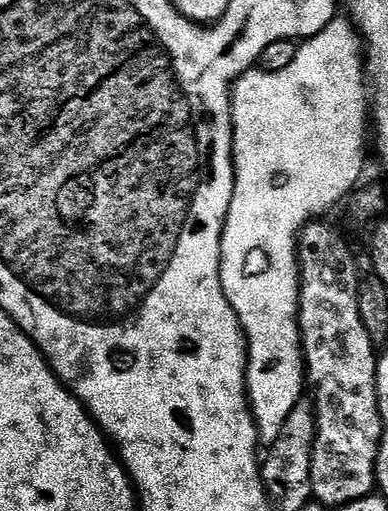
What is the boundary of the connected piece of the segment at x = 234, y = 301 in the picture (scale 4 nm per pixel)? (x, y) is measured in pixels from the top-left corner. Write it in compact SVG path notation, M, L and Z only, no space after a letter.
M347 18L330 21L321 32L303 41L286 70L249 70L232 89L232 164L236 168L236 185L222 234L220 277L246 337L248 403L252 405L261 441L268 446L278 438L286 418L290 418L290 410L300 403L306 389L298 321L300 231L314 218L327 217L327 212L361 183L367 136L369 139L370 88L366 83L360 33Z

